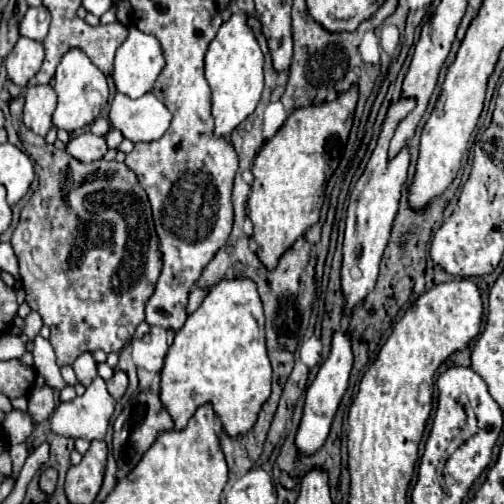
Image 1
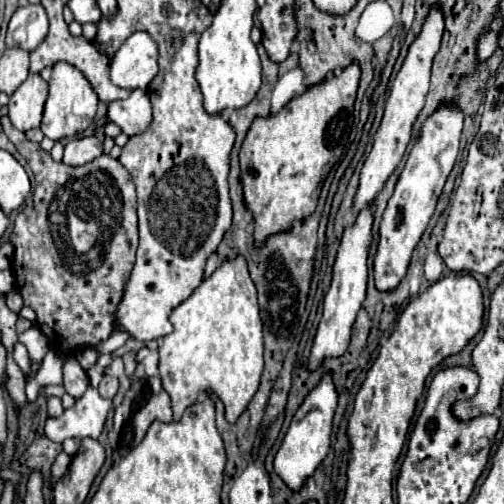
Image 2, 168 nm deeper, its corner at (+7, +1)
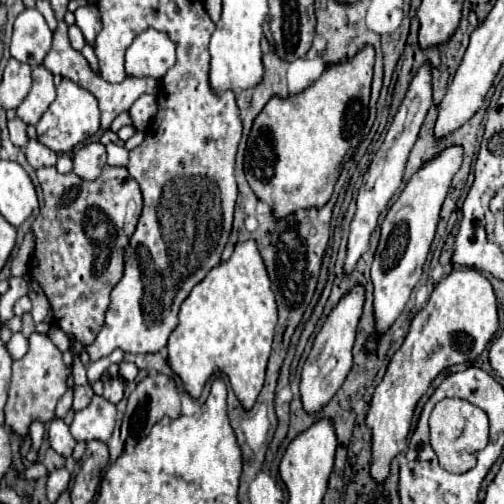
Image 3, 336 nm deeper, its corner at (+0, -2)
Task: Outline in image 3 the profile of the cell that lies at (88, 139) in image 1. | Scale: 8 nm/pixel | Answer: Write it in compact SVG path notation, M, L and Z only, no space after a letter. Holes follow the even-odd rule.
M102 142L84 144L74 152L74 172L84 180L98 178L104 166L106 166L106 146Z

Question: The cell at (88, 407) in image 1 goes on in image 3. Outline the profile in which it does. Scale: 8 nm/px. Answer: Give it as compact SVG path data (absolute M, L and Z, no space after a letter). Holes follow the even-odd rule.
M94 396L92 402L76 412L74 422L70 424L70 432L76 440L102 440L106 442L112 436L116 420L116 406L102 396Z

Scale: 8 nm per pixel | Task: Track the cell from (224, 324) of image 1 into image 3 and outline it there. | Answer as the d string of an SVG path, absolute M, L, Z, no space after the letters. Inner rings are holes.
M256 242L236 244L230 260L212 268L182 302L178 318L180 324L166 348L168 364L180 376L184 390L198 398L214 372L226 374L242 408L250 410L264 386L276 326L276 300Z

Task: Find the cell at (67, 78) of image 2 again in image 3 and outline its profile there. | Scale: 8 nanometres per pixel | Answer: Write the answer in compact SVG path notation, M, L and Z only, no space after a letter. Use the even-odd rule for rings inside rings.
M62 78L62 82L56 88L56 100L50 104L42 120L36 124L38 130L38 142L52 148L58 154L70 152L78 144L86 142L90 136L94 136L100 128L100 108L96 102L96 96L72 82L70 78Z

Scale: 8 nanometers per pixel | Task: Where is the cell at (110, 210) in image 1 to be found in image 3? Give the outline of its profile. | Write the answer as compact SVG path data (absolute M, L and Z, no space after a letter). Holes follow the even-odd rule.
M54 166L38 168L36 176L42 186L44 206L40 208L30 228L36 242L30 262L30 276L44 290L52 306L54 324L62 328L62 332L72 340L88 346L104 326L104 314L110 306L112 288L124 276L124 250L142 214L142 192L138 182L128 174L124 166L104 166L96 180L82 180L74 172L58 174Z

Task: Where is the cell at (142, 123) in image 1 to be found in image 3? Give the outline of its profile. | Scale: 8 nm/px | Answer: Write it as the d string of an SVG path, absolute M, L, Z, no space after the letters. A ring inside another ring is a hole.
M144 94L140 96L128 110L130 118L132 118L132 126L136 130L146 130L148 124L152 122L152 116L156 116L156 98L152 94ZM154 100L154 106L152 106Z

